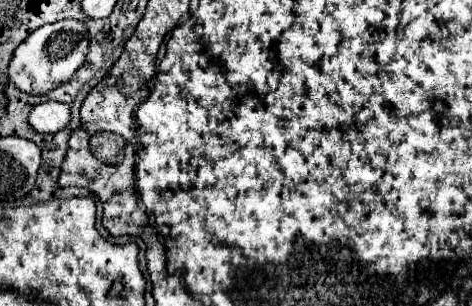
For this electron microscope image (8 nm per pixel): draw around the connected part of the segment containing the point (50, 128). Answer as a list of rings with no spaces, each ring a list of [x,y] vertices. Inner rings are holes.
[[[44,101],[32,109],[28,115],[28,123],[38,133],[58,133],[70,121],[70,109],[66,103]]]

